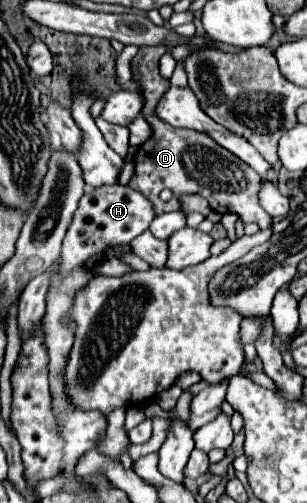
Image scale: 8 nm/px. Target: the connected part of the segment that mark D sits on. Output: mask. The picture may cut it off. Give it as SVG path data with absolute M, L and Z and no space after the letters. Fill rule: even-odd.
M143 46L143 48L139 48L139 52L133 60L133 64L139 64L139 80L145 90L145 98L147 98L143 114L145 114L145 120L153 128L153 136L137 152L137 158L135 158L137 170L135 170L135 176L129 182L129 186L133 190L139 190L141 194L145 194L155 204L155 214L179 210L177 196L201 194L203 198L209 200L209 206L213 212L219 212L219 214L233 212L245 224L253 222L261 230L271 228L273 218L261 208L261 204L257 200L257 190L261 190L261 180L265 180L265 176L261 176L259 172L253 172L253 168L249 168L249 164L245 164L237 156L229 154L225 148L217 146L209 136L195 132L195 130L169 128L167 124L159 122L153 116L155 104L159 102L163 92L169 88L169 80L163 80L159 76L159 58L165 52L167 52L167 48L163 48L163 46L151 46L151 48ZM165 188L171 190L175 198L163 202L159 198L159 194Z

